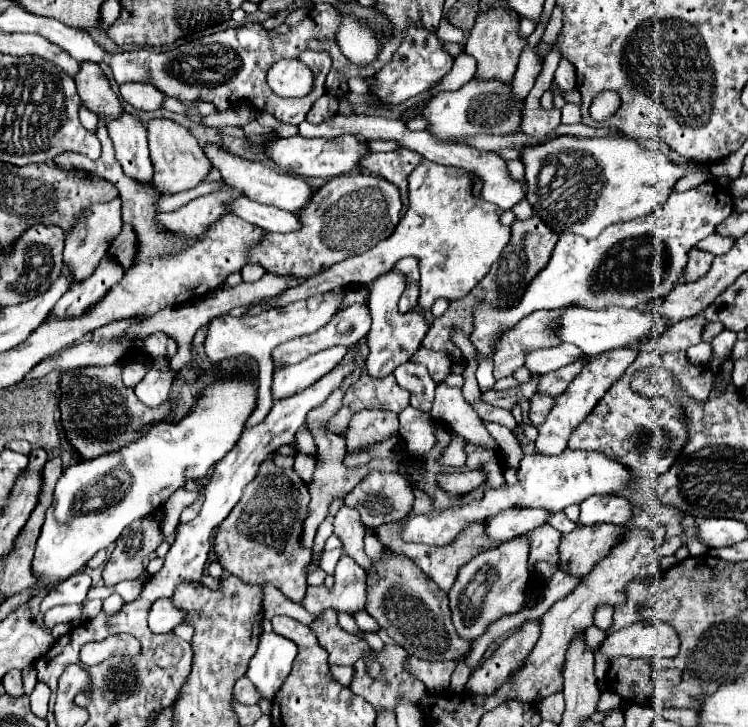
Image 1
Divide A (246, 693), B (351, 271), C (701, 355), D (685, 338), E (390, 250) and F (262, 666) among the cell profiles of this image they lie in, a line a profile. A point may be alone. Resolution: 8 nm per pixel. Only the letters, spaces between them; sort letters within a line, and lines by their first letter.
A
B E
C
D
F

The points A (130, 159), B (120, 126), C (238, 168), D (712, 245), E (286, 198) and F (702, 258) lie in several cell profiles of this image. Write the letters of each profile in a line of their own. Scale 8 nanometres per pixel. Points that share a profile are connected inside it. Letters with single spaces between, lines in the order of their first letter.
A B
C E
D
F

